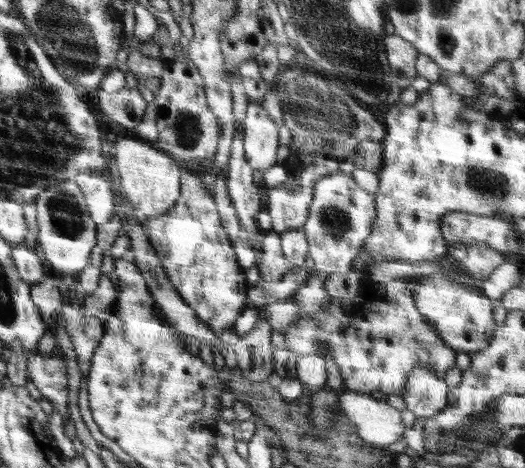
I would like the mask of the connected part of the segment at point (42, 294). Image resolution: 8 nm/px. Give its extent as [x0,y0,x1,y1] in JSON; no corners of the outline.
[30,274,63,326]

